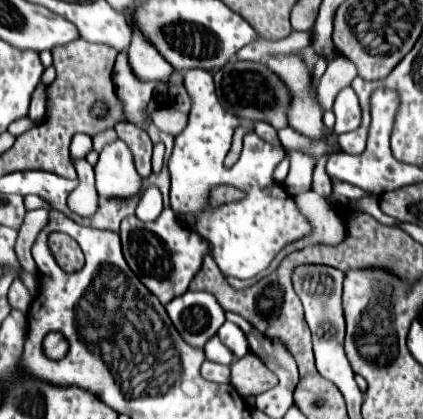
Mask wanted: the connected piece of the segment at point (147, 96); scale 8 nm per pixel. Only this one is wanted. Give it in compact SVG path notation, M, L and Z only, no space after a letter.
M119 54L113 66L113 84L119 100L123 102L127 120L137 128L147 130L149 118L145 118L145 112L153 96L153 86L157 86L157 82L137 82L129 68L127 54Z

